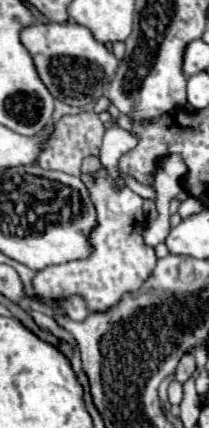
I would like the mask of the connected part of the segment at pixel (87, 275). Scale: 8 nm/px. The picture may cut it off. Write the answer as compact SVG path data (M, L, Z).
M100 169L96 175L82 175L82 181L86 183L98 211L98 227L90 235L94 253L84 261L50 265L38 271L34 277L34 291L44 297L66 297L78 293L84 295L90 311L104 311L116 305L126 291L140 289L144 279L154 269L154 249L142 243L146 217L142 211L144 199L140 195L128 187L114 191L104 169Z

